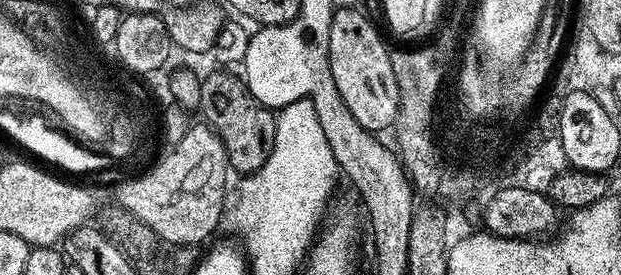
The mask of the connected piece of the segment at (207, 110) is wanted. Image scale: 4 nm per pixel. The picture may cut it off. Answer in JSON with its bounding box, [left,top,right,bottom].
[200,70,277,176]

